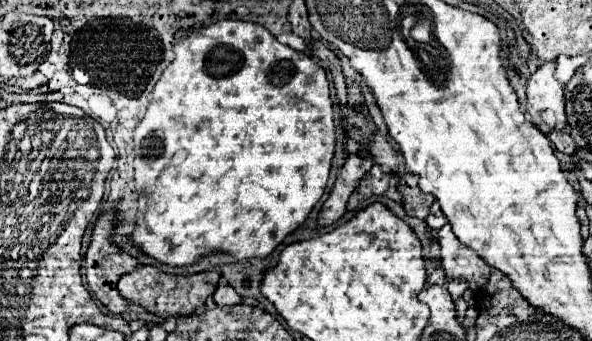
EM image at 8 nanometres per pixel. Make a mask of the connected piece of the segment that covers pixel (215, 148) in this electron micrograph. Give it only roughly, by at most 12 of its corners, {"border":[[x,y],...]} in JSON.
{"border":[[264,26],[174,46],[132,242],[266,258],[326,190],[330,84]]}

